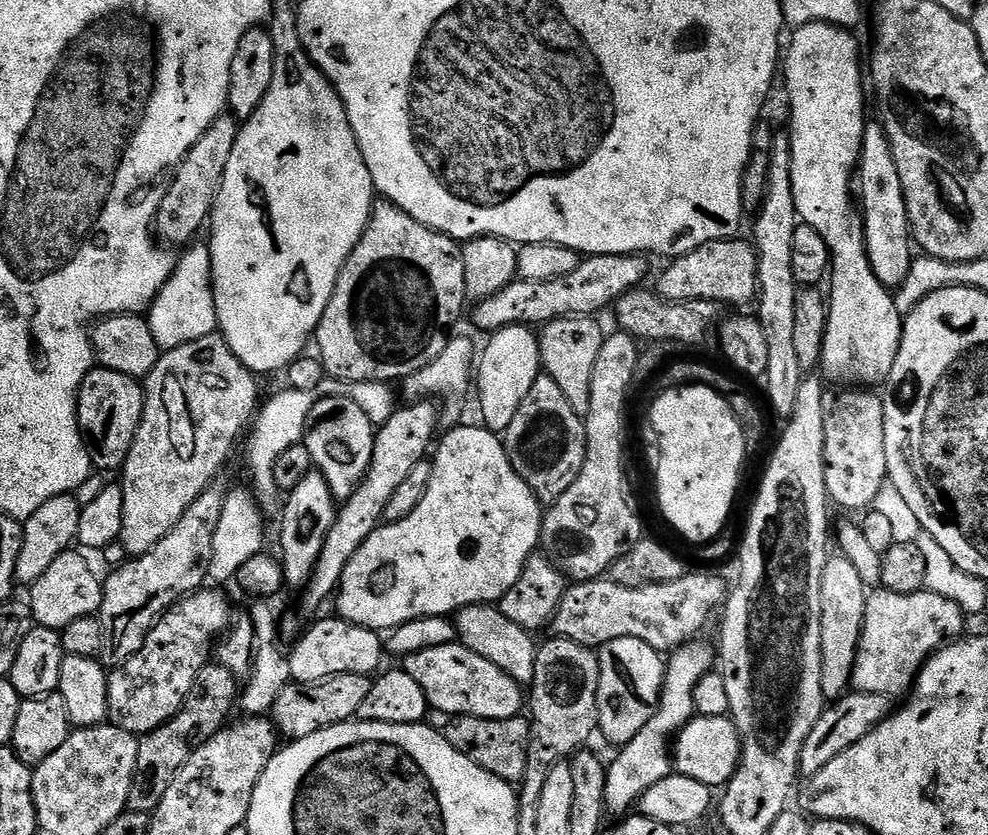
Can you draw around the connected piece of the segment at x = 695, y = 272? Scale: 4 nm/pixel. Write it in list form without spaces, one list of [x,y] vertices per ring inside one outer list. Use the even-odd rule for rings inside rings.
[[[747,239],[715,240],[698,246],[685,256],[677,256],[660,276],[659,295],[665,300],[712,300],[715,304],[748,304],[757,299],[758,258],[755,247]]]

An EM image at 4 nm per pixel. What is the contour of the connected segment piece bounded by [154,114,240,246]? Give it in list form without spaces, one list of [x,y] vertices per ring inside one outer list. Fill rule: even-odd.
[[[221,114],[211,126],[194,142],[184,161],[176,167],[168,193],[158,206],[154,235],[161,245],[184,244],[188,246],[197,239],[200,227],[209,223],[212,207],[216,205],[218,190],[226,174],[226,165],[230,163],[230,153],[234,151],[234,142],[240,133],[240,124],[235,116]]]

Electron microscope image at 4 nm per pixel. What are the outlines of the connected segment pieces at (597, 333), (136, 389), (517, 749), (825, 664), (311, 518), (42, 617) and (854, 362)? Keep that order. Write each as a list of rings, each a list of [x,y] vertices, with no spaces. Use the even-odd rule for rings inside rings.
[[[571,316],[552,320],[539,329],[540,363],[543,371],[566,394],[566,402],[574,406],[579,416],[587,416],[590,410],[590,378],[594,378],[594,362],[598,362],[598,350],[602,350],[605,329],[600,329],[599,319],[591,316]]]
[[[93,367],[82,382],[75,409],[81,433],[90,441],[93,465],[97,469],[123,469],[134,446],[134,438],[138,434],[144,413],[144,389],[141,381],[135,376],[118,374],[118,370]]]
[[[521,714],[501,720],[453,716],[442,731],[450,746],[454,746],[458,754],[466,754],[466,758],[470,758],[474,766],[482,766],[482,770],[509,782],[519,782],[524,779],[532,733],[532,725],[527,715]]]
[[[829,555],[826,570],[822,570],[822,694],[825,701],[839,700],[849,691],[867,605],[868,592],[858,570],[854,570],[845,556]]]
[[[317,471],[306,474],[292,492],[287,493],[284,513],[280,516],[280,552],[278,559],[284,568],[284,582],[290,589],[303,589],[312,576],[314,566],[318,562],[318,554],[322,554],[322,542],[326,542],[326,534],[330,534],[330,526],[336,520],[338,501],[332,496],[326,478]]]
[[[69,550],[54,558],[54,563],[38,582],[31,585],[30,603],[32,605],[33,621],[41,628],[63,630],[77,618],[86,618],[99,613],[104,597],[104,585],[101,577],[96,577],[94,569],[88,565],[88,560],[76,550]]]
[[[804,24],[801,28],[795,29],[791,34],[793,35],[792,41],[790,41],[789,44],[787,41],[786,55],[782,60],[782,84],[784,80],[785,86],[788,87],[788,100],[792,103],[792,132],[790,131],[790,139],[792,141],[794,206],[796,207],[797,217],[799,217],[803,223],[814,226],[814,230],[818,230],[818,234],[822,234],[822,238],[826,238],[826,246],[832,255],[832,267],[830,269],[832,292],[829,291],[827,293],[828,331],[824,333],[822,372],[825,377],[828,375],[834,383],[844,384],[840,386],[847,386],[852,390],[872,390],[877,386],[883,385],[890,374],[890,370],[894,366],[894,358],[898,354],[898,346],[900,345],[902,314],[896,309],[896,301],[893,293],[889,291],[889,289],[884,288],[882,282],[878,282],[878,278],[874,278],[874,270],[870,266],[870,258],[868,257],[866,242],[864,241],[862,216],[854,207],[854,173],[857,171],[860,162],[860,147],[862,146],[864,125],[866,123],[866,117],[864,117],[864,88],[866,92],[866,84],[865,81],[864,84],[860,81],[860,48],[856,45],[855,38],[852,37],[853,33],[847,28],[840,28],[837,24]]]

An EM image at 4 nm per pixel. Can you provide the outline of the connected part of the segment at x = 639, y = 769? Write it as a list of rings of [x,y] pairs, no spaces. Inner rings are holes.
[[[697,638],[691,644],[684,644],[667,657],[664,669],[664,685],[660,695],[660,707],[654,718],[638,730],[638,734],[629,744],[623,745],[620,752],[613,758],[612,764],[607,765],[606,798],[604,806],[607,815],[612,818],[624,818],[639,805],[642,794],[650,790],[650,786],[662,782],[662,778],[673,775],[674,744],[673,737],[683,730],[697,715],[694,702],[694,690],[698,682],[707,672],[713,671],[718,664],[718,652],[715,647],[704,648],[705,641]],[[632,808],[632,809],[631,809]]]

